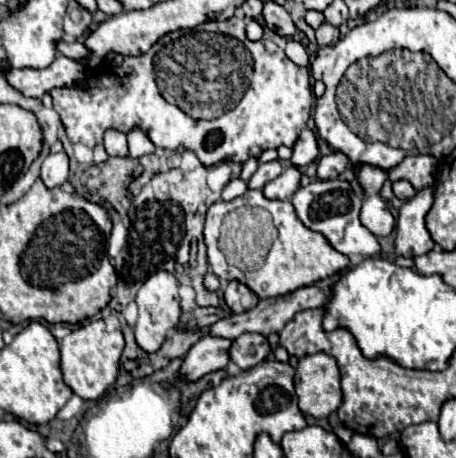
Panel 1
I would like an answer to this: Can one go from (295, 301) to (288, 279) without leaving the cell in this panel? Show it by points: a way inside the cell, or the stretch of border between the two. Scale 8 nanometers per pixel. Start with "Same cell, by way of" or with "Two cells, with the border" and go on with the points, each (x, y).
Two cells, with the border (261, 299), (265, 300), (266, 298), (284, 296), (284, 294), (294, 292), (294, 290), (298, 290), (298, 288), (318, 284)

